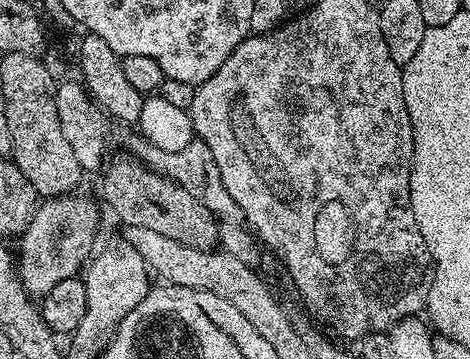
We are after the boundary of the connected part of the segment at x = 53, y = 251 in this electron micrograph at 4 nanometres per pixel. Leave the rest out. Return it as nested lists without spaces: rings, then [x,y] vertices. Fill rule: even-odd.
[[[67,194],[43,199],[34,211],[32,222],[20,237],[22,253],[16,256],[16,276],[31,297],[41,298],[48,290],[52,290],[52,286],[56,286],[56,282],[64,282],[64,278],[78,276],[91,259],[90,247],[94,244],[94,231],[98,228],[98,212],[94,209],[92,201],[78,195]]]

